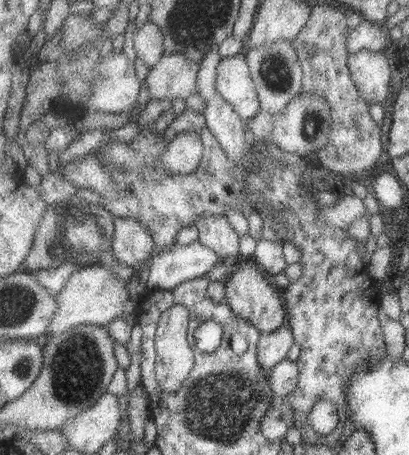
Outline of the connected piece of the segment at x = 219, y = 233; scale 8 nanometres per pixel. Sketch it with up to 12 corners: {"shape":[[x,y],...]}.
{"shape":[[226,216],[196,220],[200,242],[221,258],[240,255],[241,236]]}

